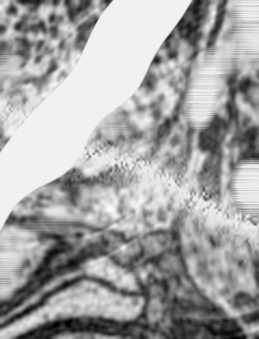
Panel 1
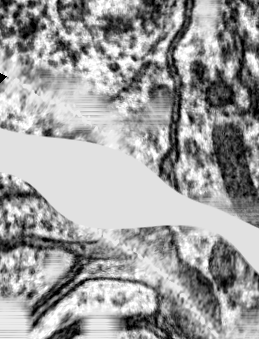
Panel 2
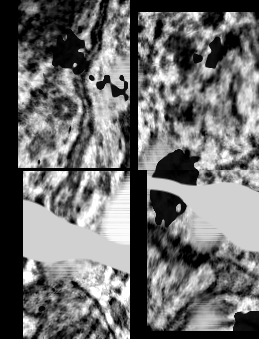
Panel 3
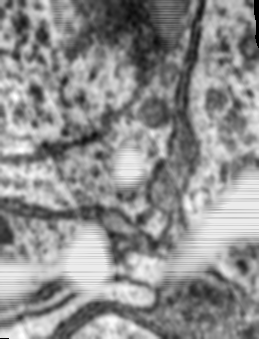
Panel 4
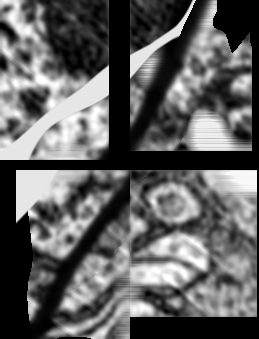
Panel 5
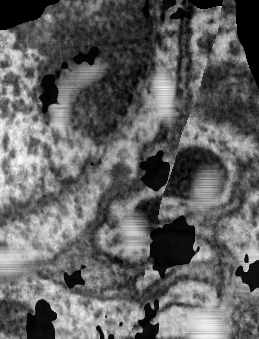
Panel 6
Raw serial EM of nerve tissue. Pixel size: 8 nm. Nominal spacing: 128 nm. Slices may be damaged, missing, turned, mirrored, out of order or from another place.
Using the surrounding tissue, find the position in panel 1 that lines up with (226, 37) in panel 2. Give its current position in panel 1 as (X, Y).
(235, 102)

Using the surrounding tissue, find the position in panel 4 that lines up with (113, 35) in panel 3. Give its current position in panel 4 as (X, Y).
(213, 36)

